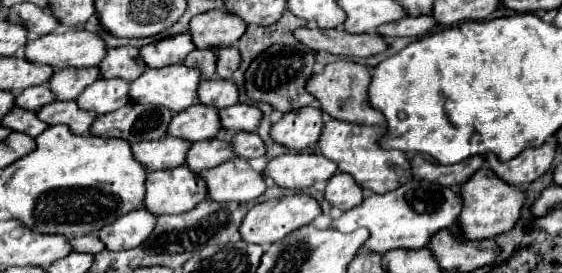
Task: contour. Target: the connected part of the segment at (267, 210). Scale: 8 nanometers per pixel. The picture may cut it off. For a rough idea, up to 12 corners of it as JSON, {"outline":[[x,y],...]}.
{"outline":[[306,194],[256,204],[242,220],[248,244],[274,244],[310,224],[320,206]]}

